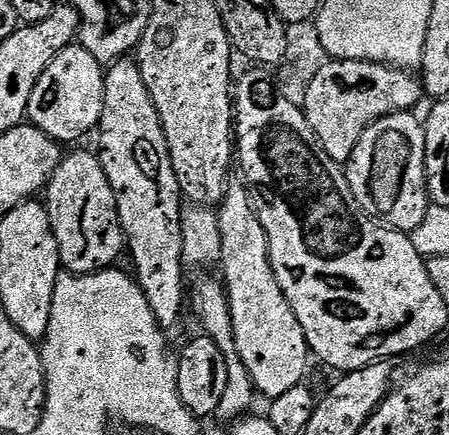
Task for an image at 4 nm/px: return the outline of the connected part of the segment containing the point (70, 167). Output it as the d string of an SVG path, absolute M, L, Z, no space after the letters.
M90 152L63 155L60 166L44 189L44 203L67 273L92 276L113 269L117 265L114 263L124 256L126 235L116 210L116 194L112 182L108 182L108 174L104 174L101 159L95 153L94 156Z

